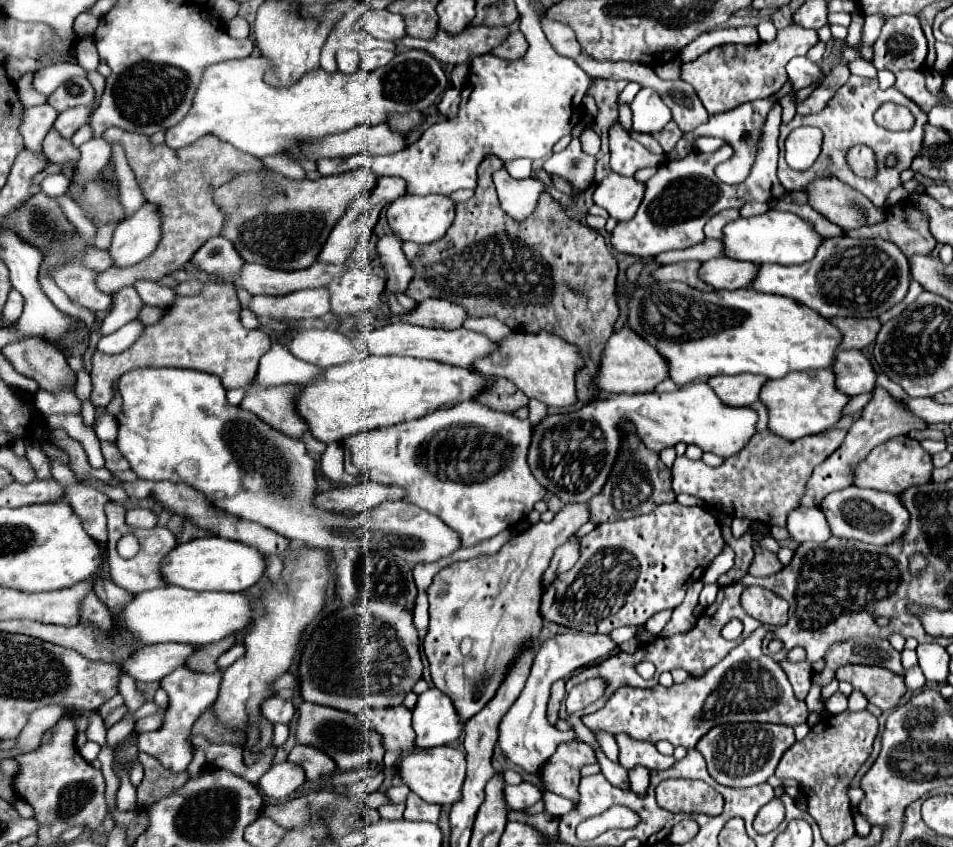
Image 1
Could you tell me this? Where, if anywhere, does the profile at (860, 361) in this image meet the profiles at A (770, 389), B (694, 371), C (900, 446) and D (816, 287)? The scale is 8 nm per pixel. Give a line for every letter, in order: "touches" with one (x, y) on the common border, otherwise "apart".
A: touches (837, 386)
B: touches (834, 358)
C: apart
D: apart

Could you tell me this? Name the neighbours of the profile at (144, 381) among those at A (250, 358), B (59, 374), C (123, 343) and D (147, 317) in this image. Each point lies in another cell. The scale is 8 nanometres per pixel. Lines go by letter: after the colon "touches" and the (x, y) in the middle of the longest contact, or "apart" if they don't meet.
A: touches (177, 366)
B: apart
C: apart
D: apart

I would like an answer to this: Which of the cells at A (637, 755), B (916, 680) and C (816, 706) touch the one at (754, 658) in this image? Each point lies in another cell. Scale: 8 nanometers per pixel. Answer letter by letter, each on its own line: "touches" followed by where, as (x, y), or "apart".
A: touches (635, 738)
B: apart
C: touches (807, 706)

